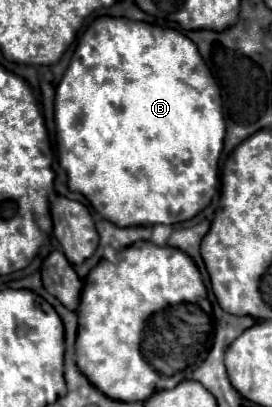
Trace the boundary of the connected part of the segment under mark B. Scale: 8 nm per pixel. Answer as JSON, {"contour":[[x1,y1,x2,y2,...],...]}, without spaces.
{"contour":[[98,17,94,19,88,29,84,31,78,49,74,51,72,63,68,65,54,99,54,115,56,115,56,143,58,143,58,157,60,165,68,175,68,187,72,191,80,191,90,205,110,223,118,227,130,227,130,225,174,225,186,219,192,219,196,213,200,213,218,191,219,184,219,159,222,153,222,143,226,132,225,117,222,111,222,99,220,89,216,87,216,81,212,79,212,73,208,71,208,65,200,57,196,45,180,35,174,29,156,27,144,21,132,21,126,17]]}

